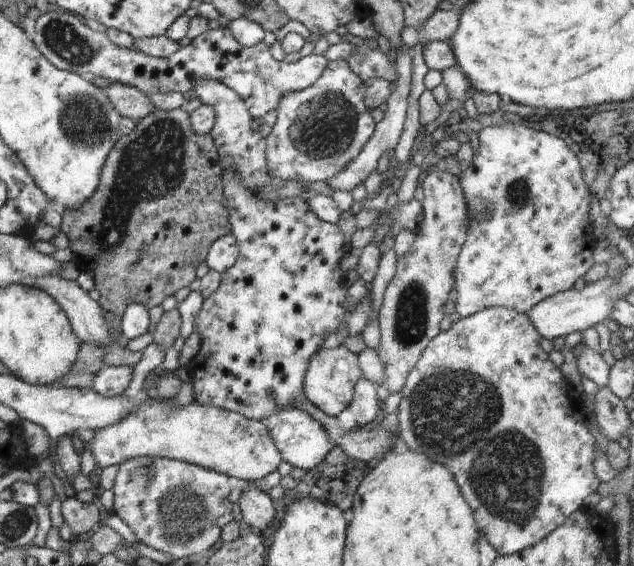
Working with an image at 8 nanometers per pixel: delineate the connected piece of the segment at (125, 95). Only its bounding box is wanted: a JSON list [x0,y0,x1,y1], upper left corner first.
[103,83,159,121]

